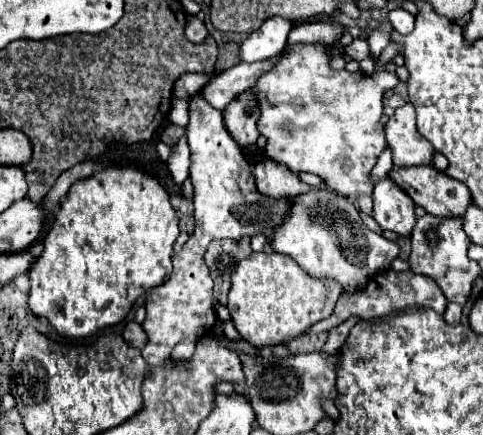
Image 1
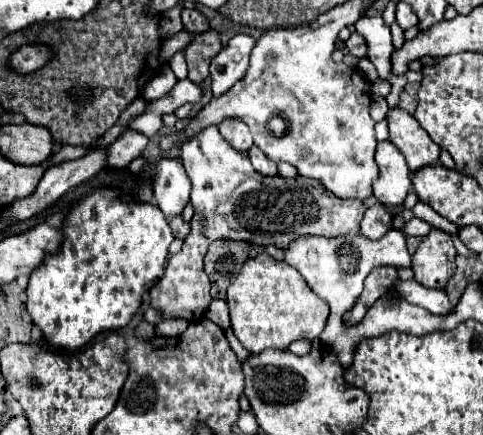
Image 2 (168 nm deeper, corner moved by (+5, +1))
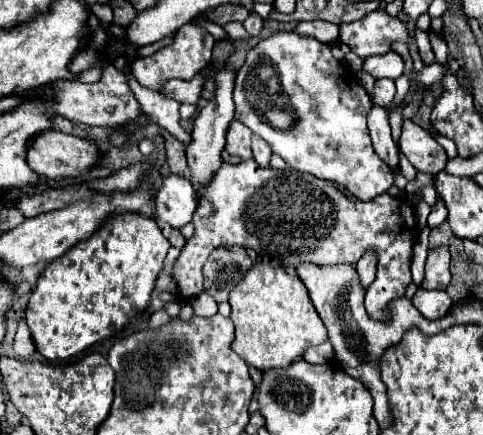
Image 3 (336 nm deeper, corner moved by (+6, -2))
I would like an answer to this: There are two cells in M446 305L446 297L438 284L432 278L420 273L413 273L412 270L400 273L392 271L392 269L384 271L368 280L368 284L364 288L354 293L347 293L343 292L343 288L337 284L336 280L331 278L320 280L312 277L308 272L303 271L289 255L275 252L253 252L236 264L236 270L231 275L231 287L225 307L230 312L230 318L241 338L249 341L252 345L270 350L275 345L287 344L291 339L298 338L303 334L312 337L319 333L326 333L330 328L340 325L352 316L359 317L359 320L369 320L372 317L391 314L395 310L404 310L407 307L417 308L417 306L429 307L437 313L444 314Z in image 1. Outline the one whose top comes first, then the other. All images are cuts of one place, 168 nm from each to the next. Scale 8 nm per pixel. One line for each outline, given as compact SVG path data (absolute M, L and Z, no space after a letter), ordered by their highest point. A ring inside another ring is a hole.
M253 252L236 264L225 307L241 338L270 350L298 338L310 326L328 318L342 292L343 288L336 280L312 277L289 255Z
M390 269L389 271L376 274L372 279L368 280L368 284L364 288L354 293L342 292L336 302L334 311L328 318L310 326L308 330L305 330L305 334L308 337L312 337L319 333L326 333L330 328L340 325L340 323L349 320L352 316L359 317L359 320L369 320L372 317L382 317L388 315L388 313L391 314L395 310L407 309L407 307L429 307L437 313L444 314L447 308L446 305L447 300L444 293L442 293L442 290L432 278L420 273L413 273L412 270L399 273Z

